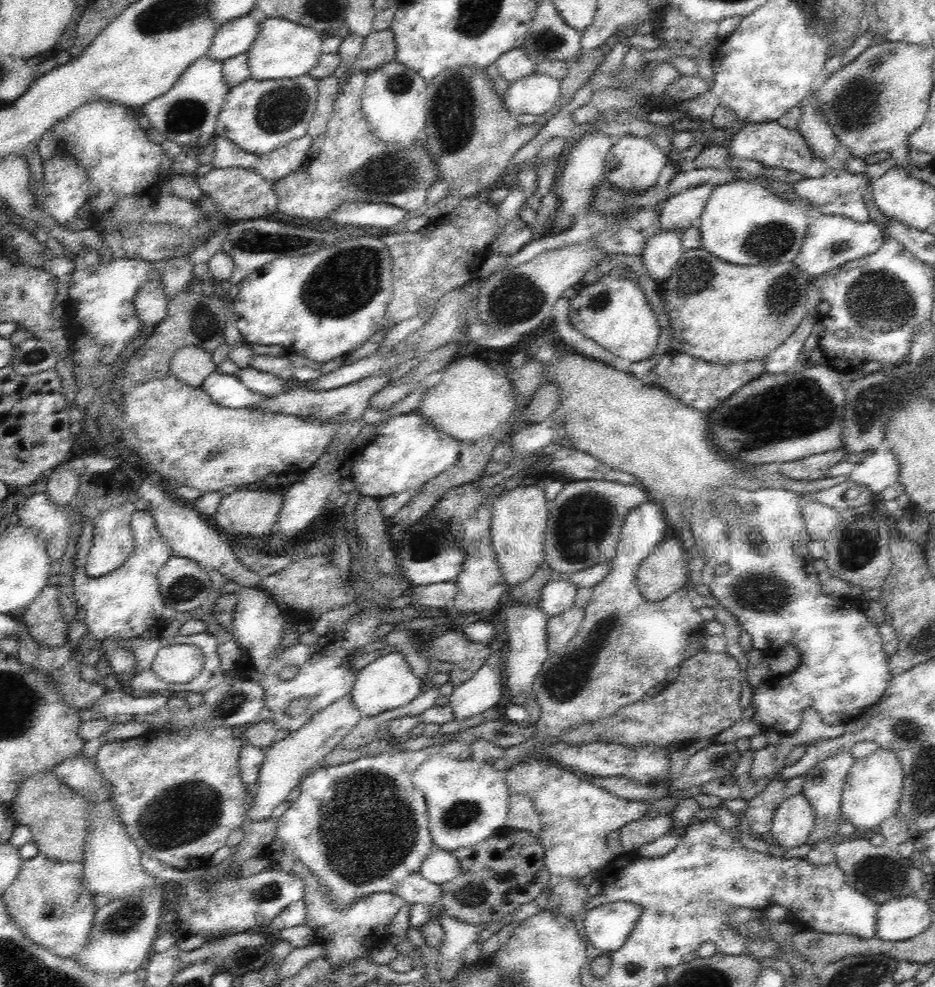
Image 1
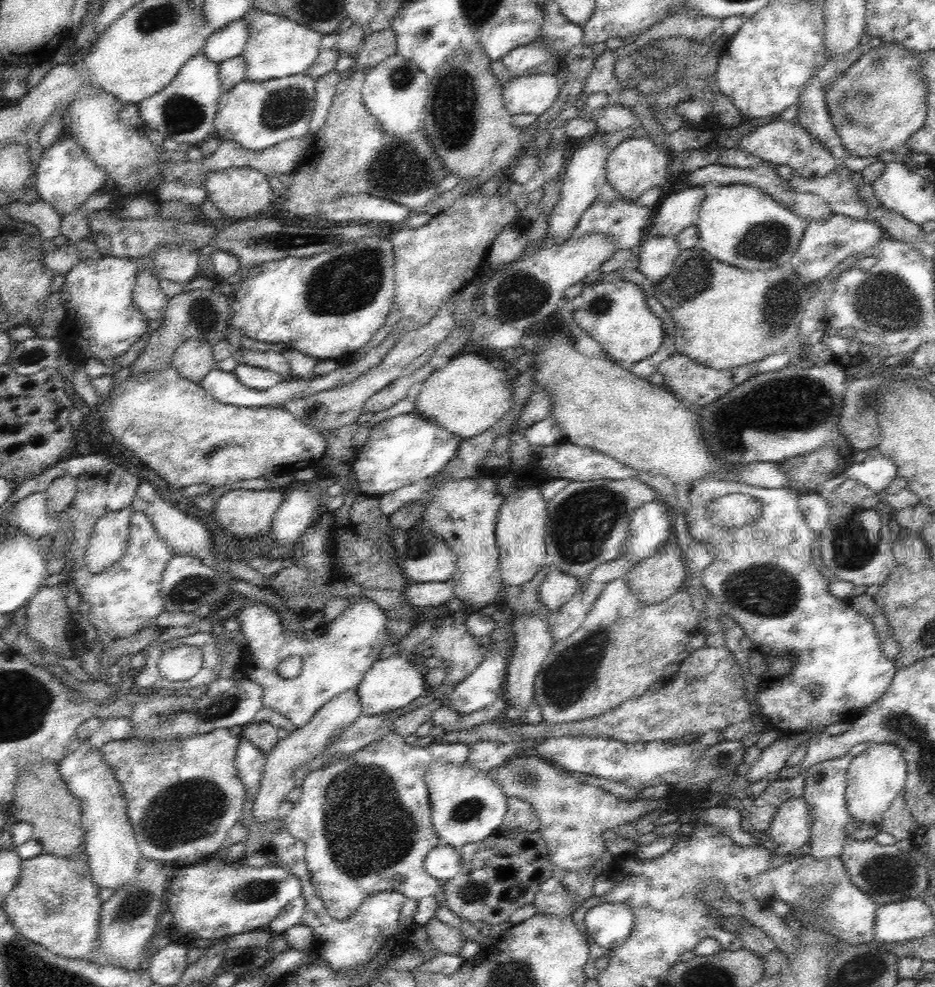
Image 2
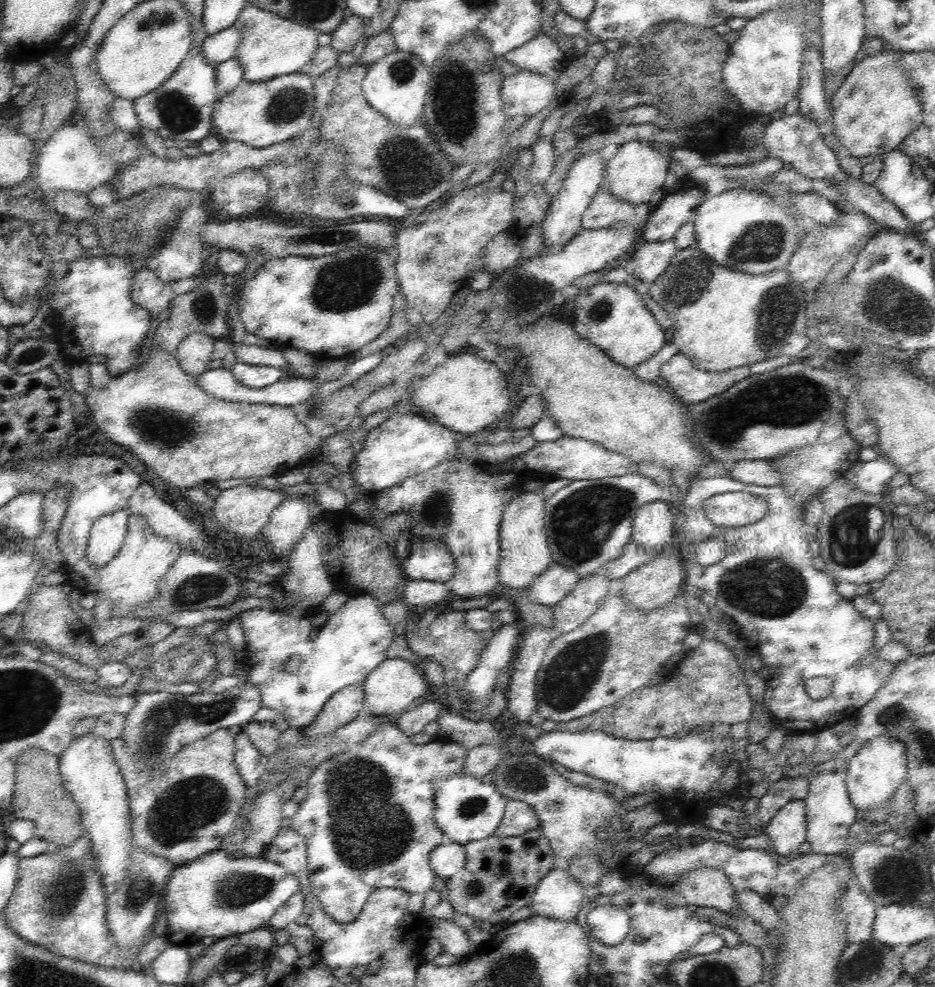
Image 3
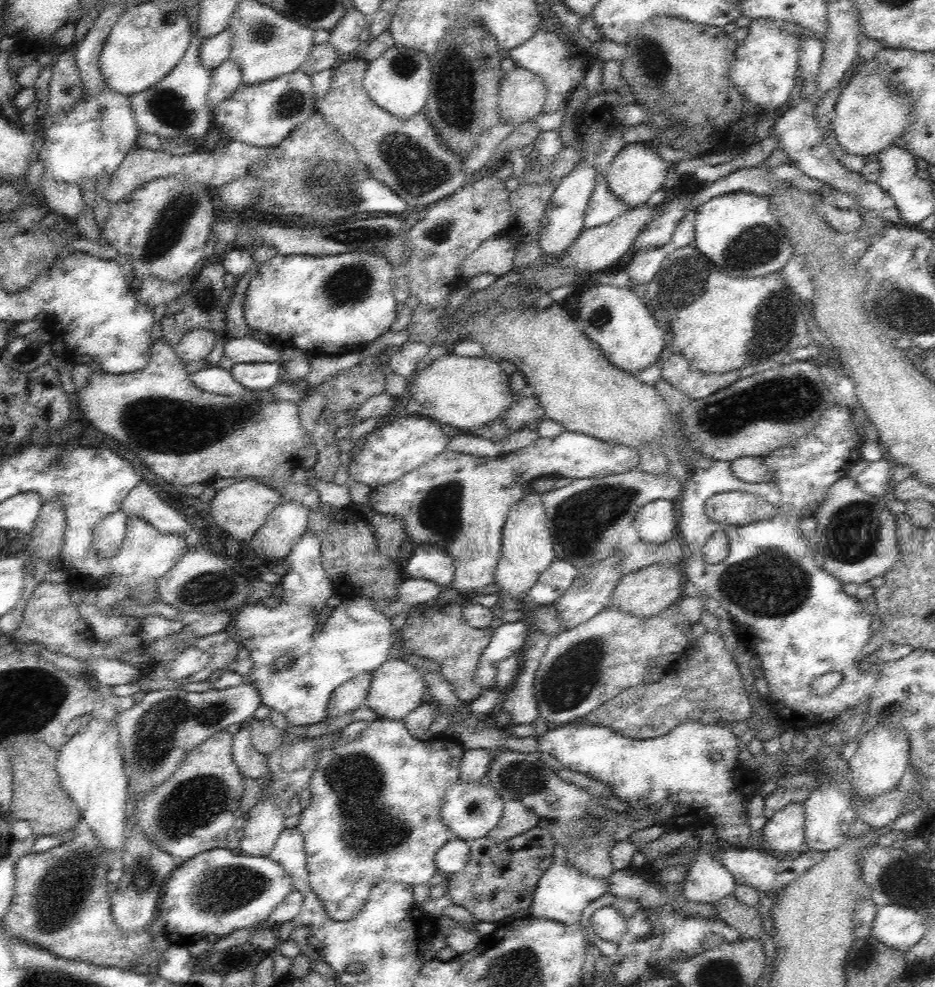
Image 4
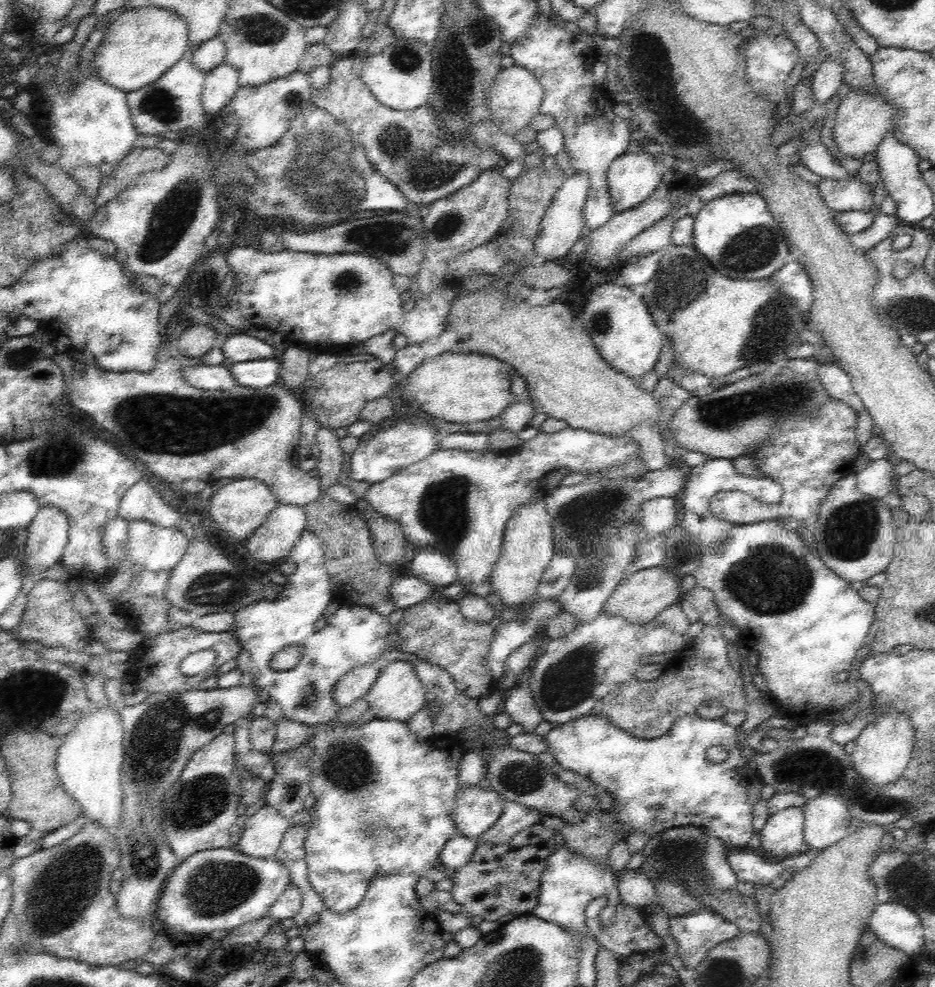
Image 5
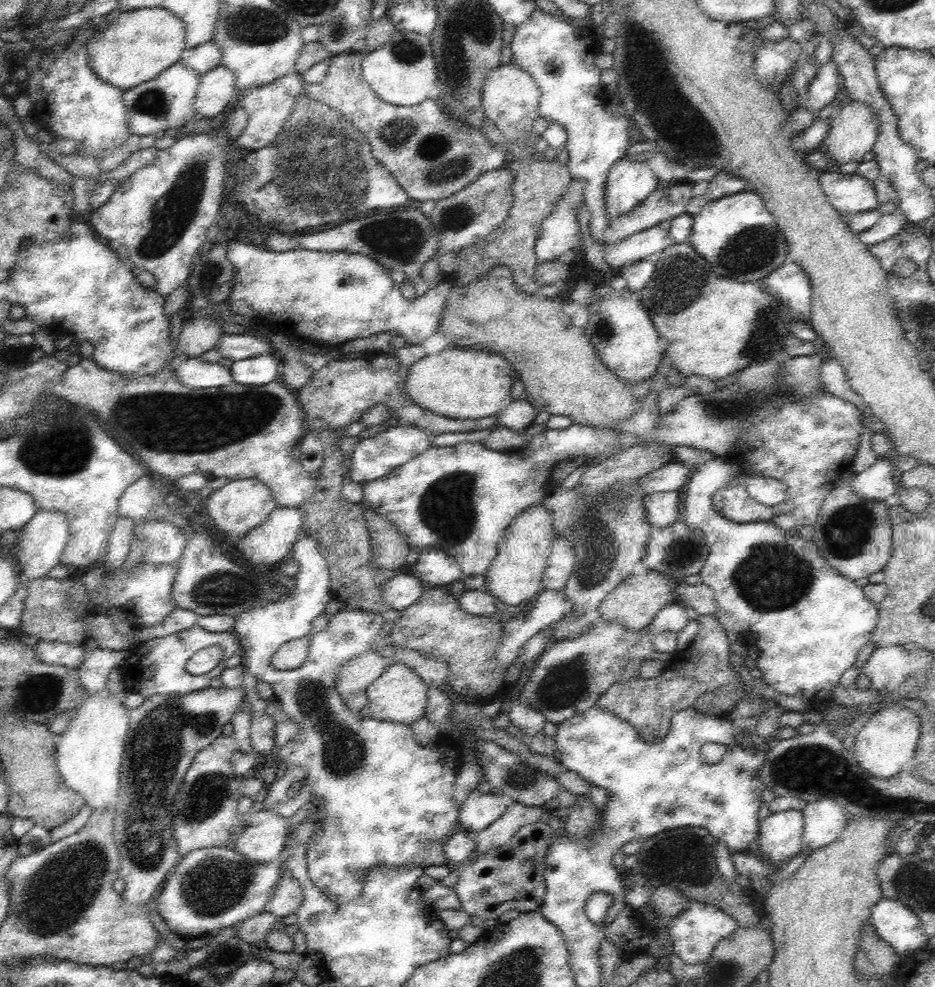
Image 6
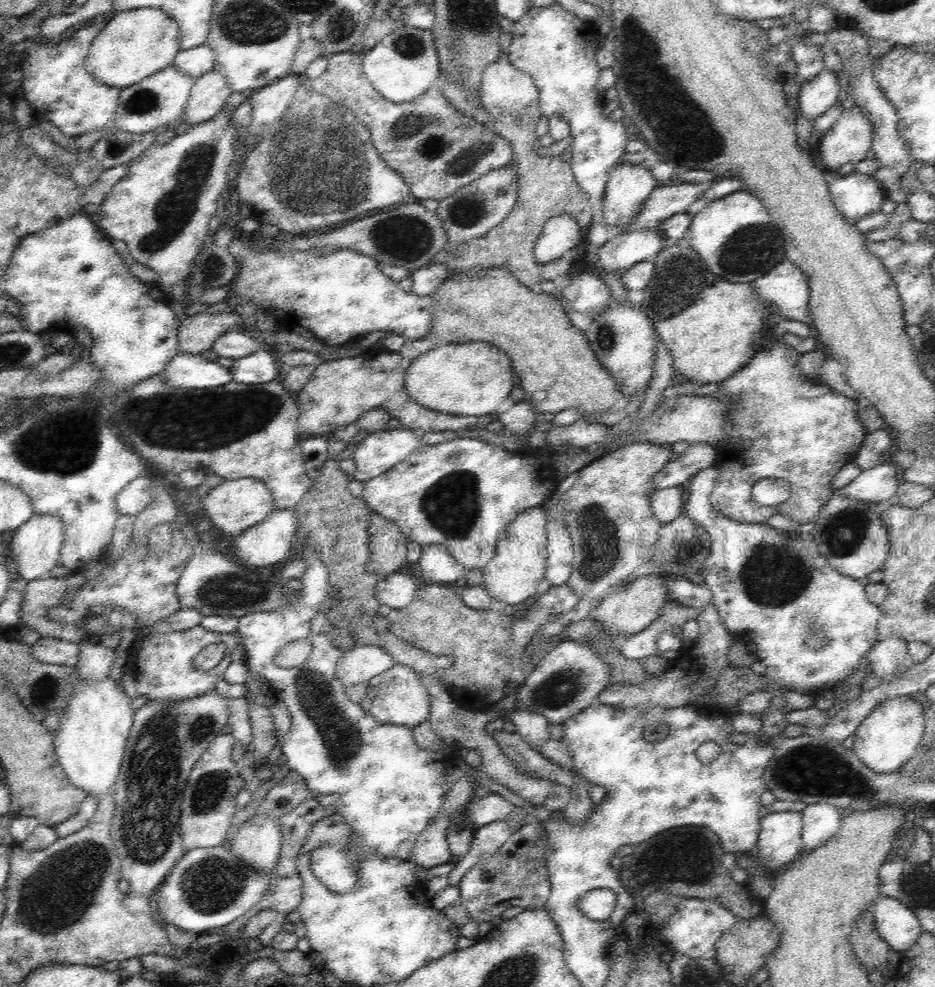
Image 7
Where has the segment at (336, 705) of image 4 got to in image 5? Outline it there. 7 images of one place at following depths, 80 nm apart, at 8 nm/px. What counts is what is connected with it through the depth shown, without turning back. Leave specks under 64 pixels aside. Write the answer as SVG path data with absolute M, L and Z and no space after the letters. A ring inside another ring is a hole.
M381 660L356 664L350 672L339 679L333 689L333 699L339 708L356 702L358 698L365 697L380 676L383 664Z

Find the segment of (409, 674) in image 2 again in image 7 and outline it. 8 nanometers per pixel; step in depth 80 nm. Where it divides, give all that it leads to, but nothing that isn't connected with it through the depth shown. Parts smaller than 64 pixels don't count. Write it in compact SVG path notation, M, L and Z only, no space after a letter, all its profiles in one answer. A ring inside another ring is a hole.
M395 664L383 672L380 683L371 683L372 706L369 712L380 724L402 725L403 727L417 727L424 722L430 714L430 693L422 685L420 675L410 667Z

